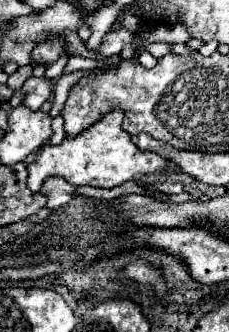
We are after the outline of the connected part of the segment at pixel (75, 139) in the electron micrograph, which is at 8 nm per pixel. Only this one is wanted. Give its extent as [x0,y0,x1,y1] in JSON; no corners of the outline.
[28,108,172,194]

